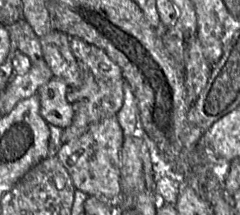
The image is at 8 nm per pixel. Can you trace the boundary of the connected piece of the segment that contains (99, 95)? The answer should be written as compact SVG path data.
M74 37L70 38L70 48L80 69L82 85L78 89L78 100L73 104L72 123L62 130L62 144L83 135L91 125L117 115L124 101L124 78L121 70L102 49Z

